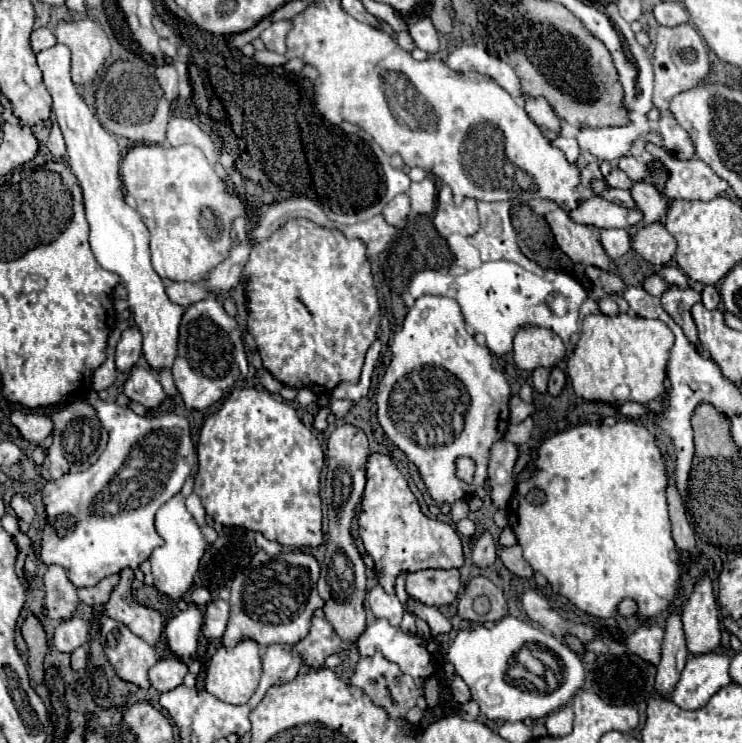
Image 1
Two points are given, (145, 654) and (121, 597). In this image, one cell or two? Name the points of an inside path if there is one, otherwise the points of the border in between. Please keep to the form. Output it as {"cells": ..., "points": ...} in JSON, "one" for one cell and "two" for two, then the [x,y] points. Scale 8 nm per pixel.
{"cells":"two","points":[[103,616],[110,616],[122,622],[133,634],[142,638],[151,646],[156,647]]}

